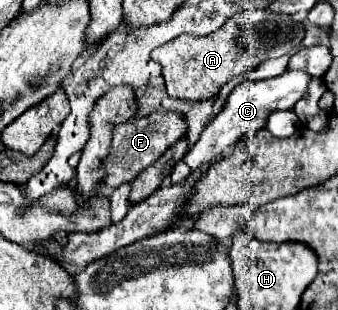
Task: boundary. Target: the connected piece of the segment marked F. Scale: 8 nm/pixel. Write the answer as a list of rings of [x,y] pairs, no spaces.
[[[166,111],[166,113],[152,113],[146,117],[136,117],[130,119],[114,129],[114,139],[112,139],[112,149],[110,155],[106,157],[106,187],[120,187],[124,183],[130,183],[142,173],[146,167],[150,167],[156,159],[164,155],[164,151],[174,145],[178,139],[182,139],[188,133],[186,119],[178,111]]]

